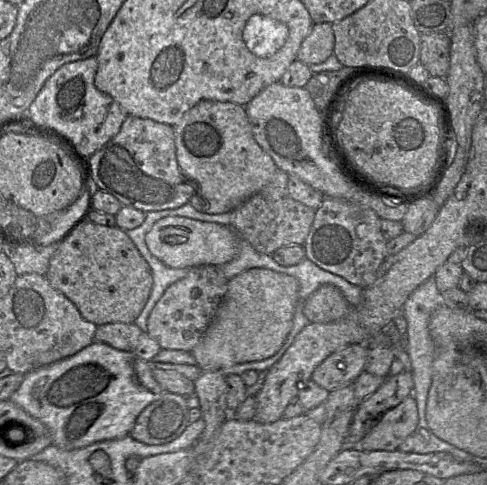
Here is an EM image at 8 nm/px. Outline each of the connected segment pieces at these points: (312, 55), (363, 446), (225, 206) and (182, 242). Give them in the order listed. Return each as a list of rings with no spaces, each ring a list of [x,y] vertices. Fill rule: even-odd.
[[[331,23],[313,24],[311,32],[300,46],[297,60],[307,65],[323,63],[333,54],[334,42]]]
[[[410,395],[381,417],[359,442],[359,448],[364,451],[396,450],[415,431],[418,421],[416,399]]]
[[[201,100],[172,127],[178,166],[185,178],[193,183],[194,193],[188,203],[199,212],[233,211],[267,185],[278,169],[256,142],[245,106]]]
[[[181,216],[158,220],[147,233],[145,241],[155,257],[166,266],[178,269],[221,266],[239,254],[239,236],[231,227]]]

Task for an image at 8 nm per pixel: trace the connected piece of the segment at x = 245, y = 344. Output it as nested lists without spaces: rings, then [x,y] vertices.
[[[250,269],[229,281],[227,292],[204,335],[191,351],[202,371],[263,361],[275,355],[292,327],[299,301],[299,283],[288,274]]]

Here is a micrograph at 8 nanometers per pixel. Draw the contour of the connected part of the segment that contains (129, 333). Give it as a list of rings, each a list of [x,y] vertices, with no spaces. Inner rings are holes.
[[[113,323],[98,326],[95,332],[95,341],[126,352],[134,352],[142,330],[135,323]]]

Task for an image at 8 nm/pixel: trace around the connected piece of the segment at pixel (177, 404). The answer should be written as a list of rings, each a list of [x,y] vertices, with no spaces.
[[[164,392],[139,414],[129,435],[147,445],[167,444],[175,440],[189,425],[186,398]]]

